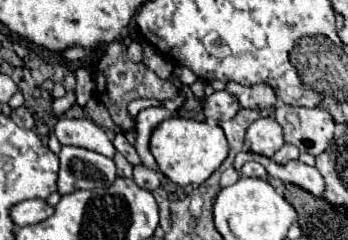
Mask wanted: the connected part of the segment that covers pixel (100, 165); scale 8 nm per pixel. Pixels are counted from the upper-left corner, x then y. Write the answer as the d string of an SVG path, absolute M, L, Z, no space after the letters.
M63 147L59 153L59 195L73 193L77 189L97 189L111 185L117 179L113 159L83 149L83 147Z

